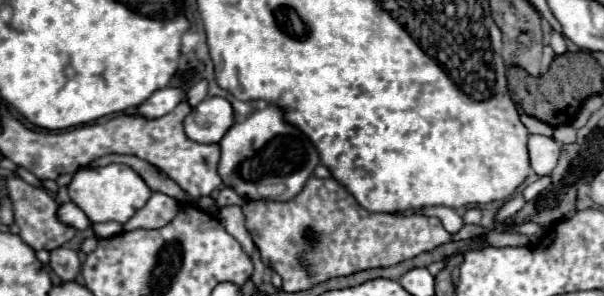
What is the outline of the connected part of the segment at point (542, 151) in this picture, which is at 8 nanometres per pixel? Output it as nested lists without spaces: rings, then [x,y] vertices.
[[[529,135],[529,163],[531,163],[531,169],[543,177],[543,175],[549,175],[557,161],[559,161],[559,155],[561,155],[561,145],[551,139],[551,137],[543,137],[543,135]]]

